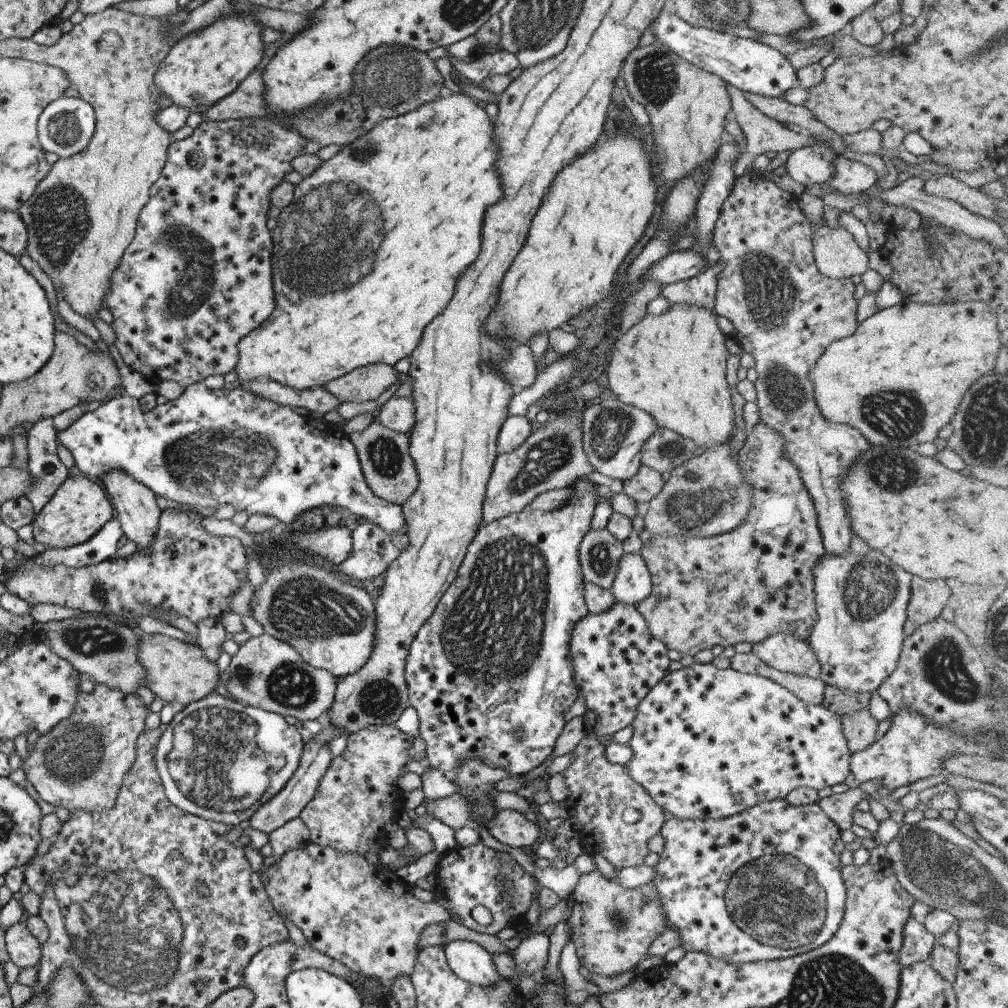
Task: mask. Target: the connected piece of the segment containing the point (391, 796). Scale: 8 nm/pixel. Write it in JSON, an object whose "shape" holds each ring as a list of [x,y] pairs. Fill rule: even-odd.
{"shape":[[[369,725],[357,732],[347,735],[346,746],[339,756],[331,759],[327,770],[323,773],[315,789],[313,798],[299,812],[299,818],[307,826],[309,843],[323,847],[331,847],[342,853],[357,853],[362,857],[369,852],[376,852],[381,844],[381,830],[387,822],[394,820],[393,804],[401,802],[395,788],[395,780],[403,773],[403,766],[409,761],[409,748],[414,737],[405,734],[393,725]]]}

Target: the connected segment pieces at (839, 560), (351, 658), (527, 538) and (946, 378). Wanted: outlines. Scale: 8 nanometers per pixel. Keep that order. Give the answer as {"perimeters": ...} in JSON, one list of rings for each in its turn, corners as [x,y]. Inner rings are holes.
{"perimeters":[[[[848,549],[845,550],[843,554],[827,554],[827,552],[825,552],[825,554],[821,556],[821,560],[813,566],[811,576],[813,576],[814,605],[817,618],[809,633],[808,641],[813,656],[815,656],[817,662],[819,662],[819,666],[821,666],[818,678],[827,686],[834,686],[839,690],[850,690],[856,693],[875,692],[879,684],[883,682],[883,679],[886,679],[887,675],[891,674],[892,670],[895,670],[902,640],[904,639],[902,624],[907,619],[906,606],[909,600],[911,575],[905,572],[903,568],[900,568],[900,566],[893,564],[891,560],[888,560],[886,556],[883,556],[883,554],[877,550],[869,549],[862,557],[853,557],[851,550]]],[[[292,555],[293,559],[289,562],[278,561],[269,572],[264,571],[263,584],[255,588],[250,598],[252,617],[261,624],[263,633],[289,644],[309,666],[327,670],[336,679],[355,674],[373,650],[373,600],[363,589],[343,582],[337,573],[315,566],[307,556]]],[[[577,478],[569,490],[571,496],[557,510],[538,511],[528,506],[521,512],[511,513],[489,524],[479,525],[475,536],[467,545],[465,556],[457,569],[453,582],[444,590],[431,616],[427,618],[413,637],[405,657],[403,676],[407,689],[408,706],[418,716],[419,736],[425,742],[424,763],[431,768],[447,772],[455,770],[463,760],[477,758],[485,766],[506,770],[510,776],[521,776],[537,768],[551,752],[561,728],[566,723],[563,712],[571,706],[577,696],[577,688],[573,684],[573,666],[569,658],[569,636],[573,626],[587,614],[584,603],[583,580],[578,559],[578,546],[585,533],[590,530],[594,506],[598,501],[597,484],[587,478]]],[[[903,300],[899,304],[878,310],[875,314],[869,316],[858,323],[855,332],[832,342],[825,352],[819,356],[815,366],[809,370],[807,378],[813,386],[813,398],[815,398],[815,404],[819,408],[819,414],[827,420],[827,422],[843,423],[850,425],[851,428],[859,430],[861,436],[867,440],[872,446],[875,444],[885,444],[894,447],[916,449],[923,443],[932,443],[937,438],[937,432],[949,423],[951,417],[955,414],[963,394],[967,392],[967,388],[979,380],[981,376],[992,373],[993,366],[995,366],[995,358],[1001,348],[999,341],[1000,332],[997,330],[995,314],[993,310],[989,308],[985,302],[979,301],[955,301],[949,303],[941,303],[932,305],[931,303],[914,303]]]]}

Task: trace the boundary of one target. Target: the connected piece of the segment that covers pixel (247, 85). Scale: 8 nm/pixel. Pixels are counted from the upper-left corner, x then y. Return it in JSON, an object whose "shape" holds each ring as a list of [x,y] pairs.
{"shape":[[[282,37],[273,43],[263,43],[263,58],[261,62],[231,91],[223,98],[211,104],[207,110],[200,113],[203,119],[209,121],[223,121],[237,118],[267,118],[270,119],[269,112],[265,108],[263,100],[263,80],[261,80],[261,70],[278,48],[281,48],[290,37]]]}

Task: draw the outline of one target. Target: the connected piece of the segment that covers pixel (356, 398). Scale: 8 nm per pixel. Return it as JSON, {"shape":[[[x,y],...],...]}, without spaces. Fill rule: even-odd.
{"shape":[[[377,363],[354,368],[322,387],[341,403],[367,402],[378,398],[400,377],[392,366]]]}

